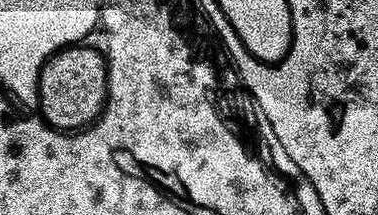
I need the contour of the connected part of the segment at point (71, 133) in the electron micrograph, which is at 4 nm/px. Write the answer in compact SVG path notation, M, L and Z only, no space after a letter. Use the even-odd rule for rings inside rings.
M100 25L85 29L79 35L71 35L70 41L57 45L56 50L45 53L40 67L34 72L34 116L40 117L40 123L46 132L54 132L62 140L81 138L85 132L94 132L100 118L100 110L106 106L107 91L98 88L98 68L109 68L112 64L112 38L103 32Z

